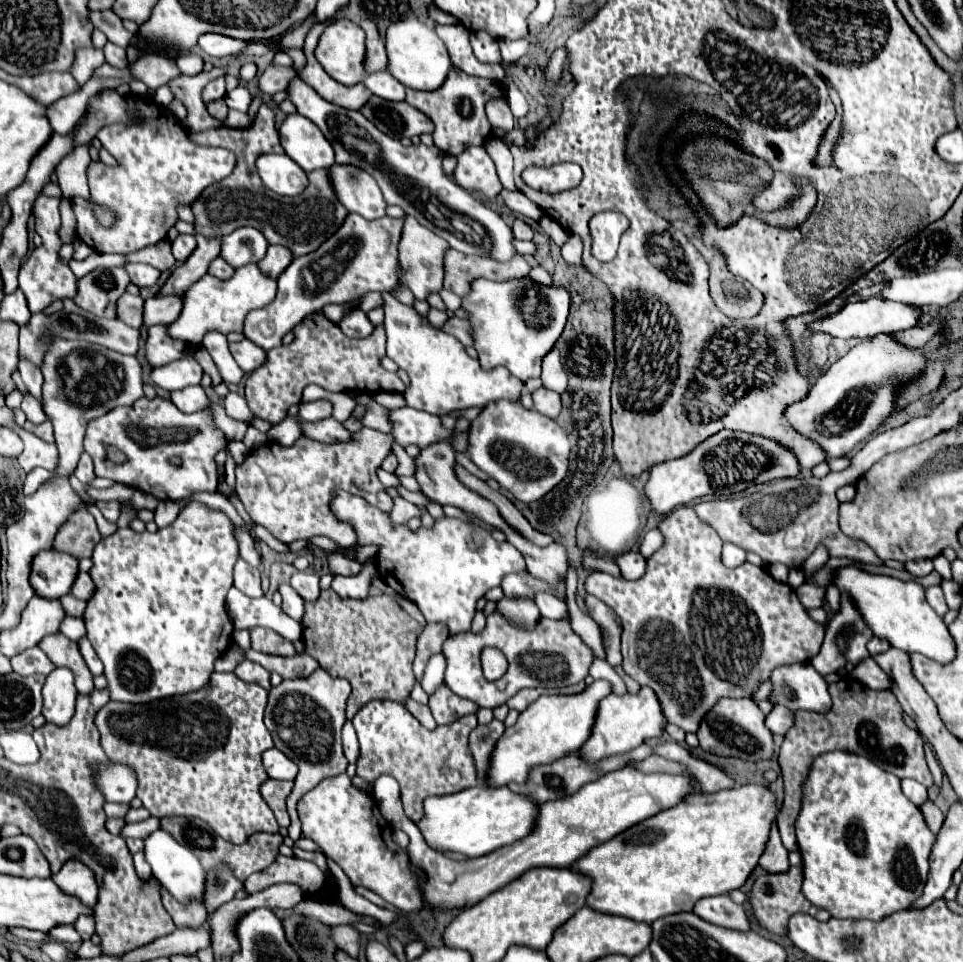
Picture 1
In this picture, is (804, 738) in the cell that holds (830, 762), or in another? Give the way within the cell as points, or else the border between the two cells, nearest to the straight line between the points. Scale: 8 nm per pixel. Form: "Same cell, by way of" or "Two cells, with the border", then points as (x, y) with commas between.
Two cells, with the border (802, 790), (801, 785), (807, 778), (815, 757), (820, 756), (821, 753), (838, 750), (850, 751), (870, 759)

